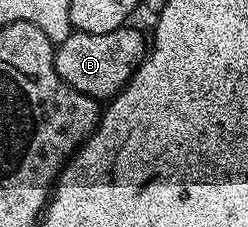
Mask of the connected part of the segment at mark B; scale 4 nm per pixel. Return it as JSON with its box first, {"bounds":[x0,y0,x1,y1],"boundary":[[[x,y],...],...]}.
{"bounds":[55,27,146,99],"boundary":[[[125,27],[106,31],[106,35],[90,35],[75,31],[55,46],[56,70],[70,87],[88,97],[111,99],[123,91],[132,73],[146,56],[146,37],[136,29]]]}

